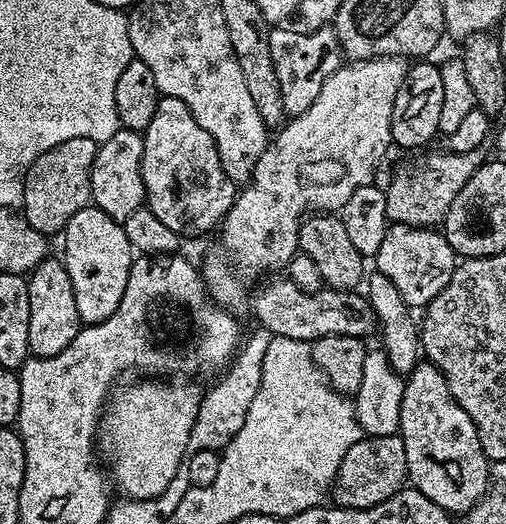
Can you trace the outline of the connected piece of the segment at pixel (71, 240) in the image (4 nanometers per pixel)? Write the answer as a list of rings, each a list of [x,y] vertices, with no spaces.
[[[91,203],[68,219],[65,237],[64,264],[68,279],[72,279],[72,295],[76,295],[76,311],[82,325],[104,323],[104,319],[108,319],[108,315],[120,307],[120,299],[124,299],[124,287],[128,287],[128,275],[136,256],[128,243],[128,235],[122,222],[112,219],[112,215],[100,211]]]

